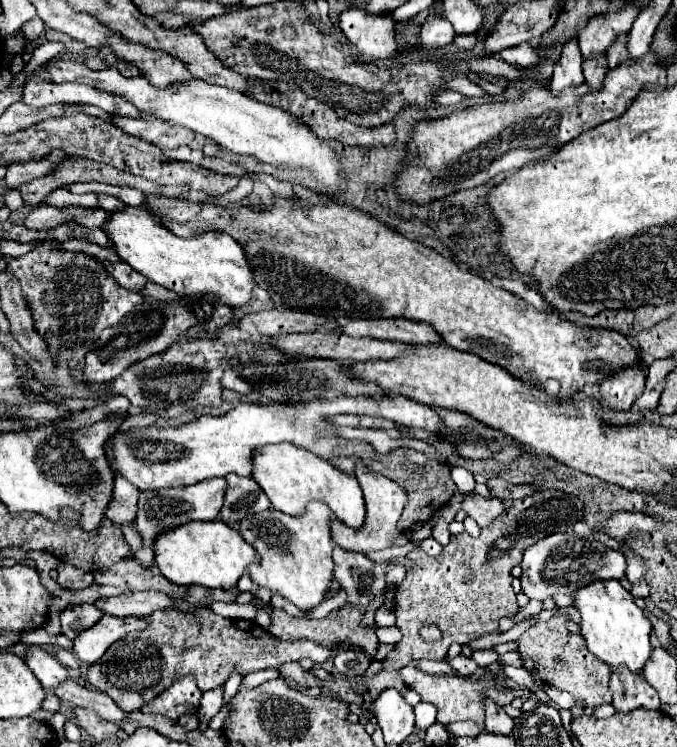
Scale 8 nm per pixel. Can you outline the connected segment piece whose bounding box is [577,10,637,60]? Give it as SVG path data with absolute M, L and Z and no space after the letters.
M619 10L617 14L607 14L605 18L593 18L593 22L589 22L577 38L583 58L591 60L605 54L617 36L631 30L635 16L637 10Z

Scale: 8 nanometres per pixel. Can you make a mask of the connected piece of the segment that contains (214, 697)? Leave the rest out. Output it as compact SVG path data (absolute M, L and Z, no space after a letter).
M223 688L219 690L211 690L211 692L203 692L201 698L201 706L199 706L199 720L203 724L203 730L207 730L211 718L221 710L223 706Z

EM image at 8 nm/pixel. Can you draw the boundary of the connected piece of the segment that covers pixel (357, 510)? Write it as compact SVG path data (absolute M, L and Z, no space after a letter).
M289 442L269 444L257 450L257 458L253 460L253 466L255 470L251 478L263 488L263 492L267 494L275 510L285 512L289 516L301 516L309 502L319 500L319 502L325 502L333 510L333 514L347 526L355 530L363 528L365 500L355 476L343 474L341 470L329 466L329 462L319 460L315 454L309 454L307 450L301 450Z

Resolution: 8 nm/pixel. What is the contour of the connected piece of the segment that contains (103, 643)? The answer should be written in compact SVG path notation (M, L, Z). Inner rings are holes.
M105 614L101 622L97 622L97 626L83 630L83 634L79 634L73 640L73 652L81 662L95 664L113 642L117 642L119 638L133 630L143 628L145 628L143 618L113 618Z

